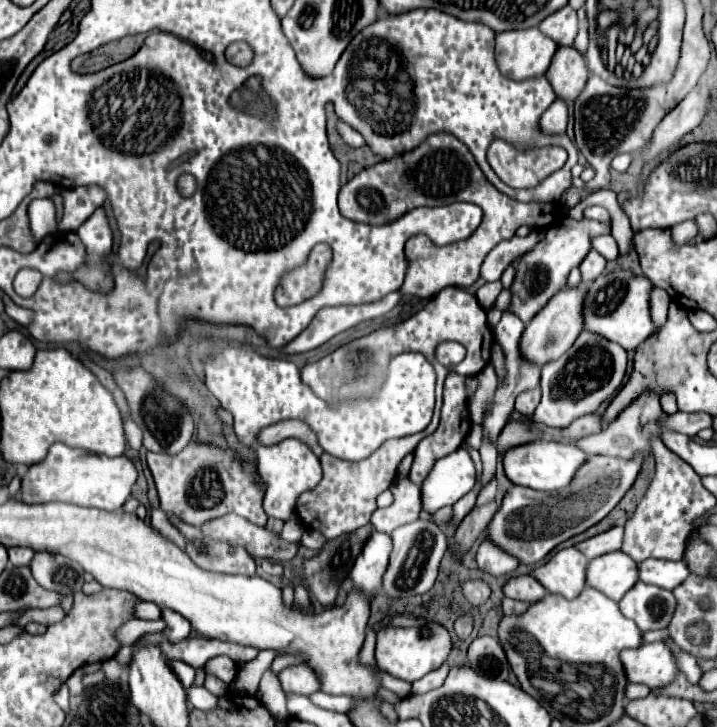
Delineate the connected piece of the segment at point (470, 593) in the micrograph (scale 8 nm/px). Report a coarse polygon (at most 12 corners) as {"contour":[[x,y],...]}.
{"contour":[[466,581],[464,597],[472,605],[482,605],[490,597],[484,581]]}

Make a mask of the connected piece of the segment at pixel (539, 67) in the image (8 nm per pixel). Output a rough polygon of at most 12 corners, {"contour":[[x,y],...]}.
{"contour":[[538,27],[496,35],[496,63],[514,81],[544,75],[558,45]]}

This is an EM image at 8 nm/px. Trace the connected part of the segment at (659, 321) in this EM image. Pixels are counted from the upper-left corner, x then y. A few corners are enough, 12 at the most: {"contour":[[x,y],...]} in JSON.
{"contour":[[664,289],[650,291],[650,317],[656,331],[666,323],[670,297]]}

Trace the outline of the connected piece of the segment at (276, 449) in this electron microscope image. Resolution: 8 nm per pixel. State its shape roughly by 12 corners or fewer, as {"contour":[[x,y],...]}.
{"contour":[[234,427],[266,481],[264,511],[288,521],[300,493],[322,479],[298,439],[262,445],[264,427]]}

